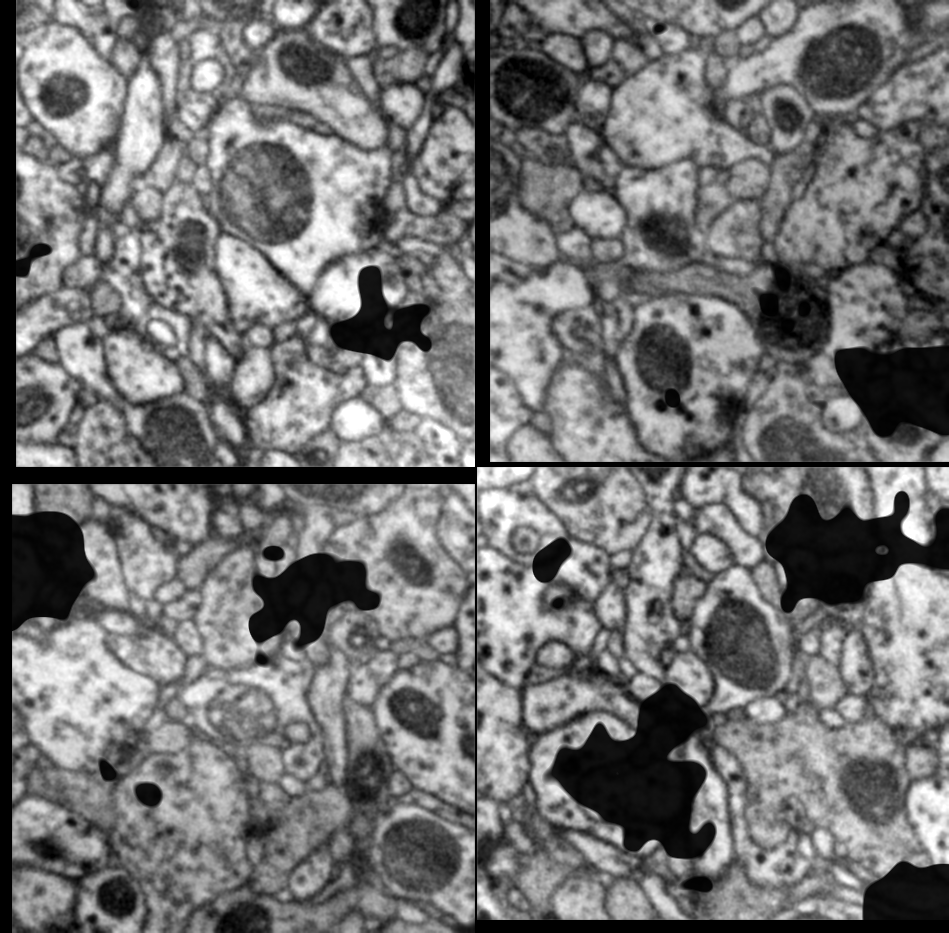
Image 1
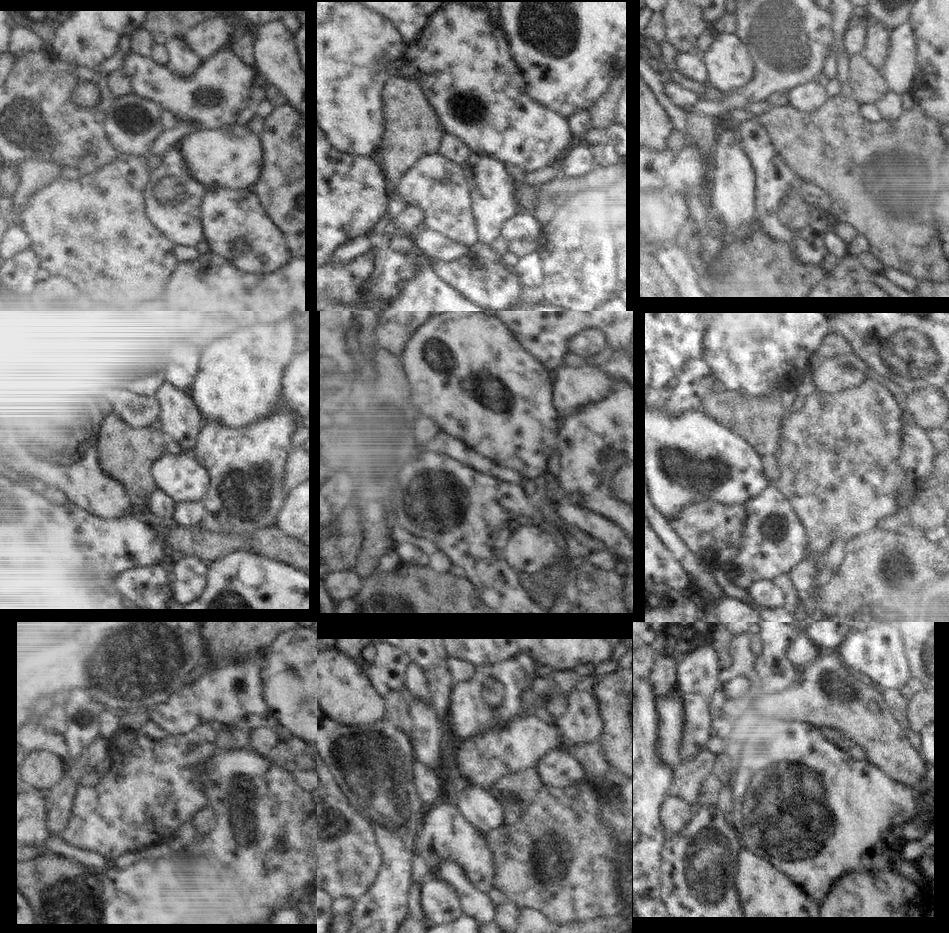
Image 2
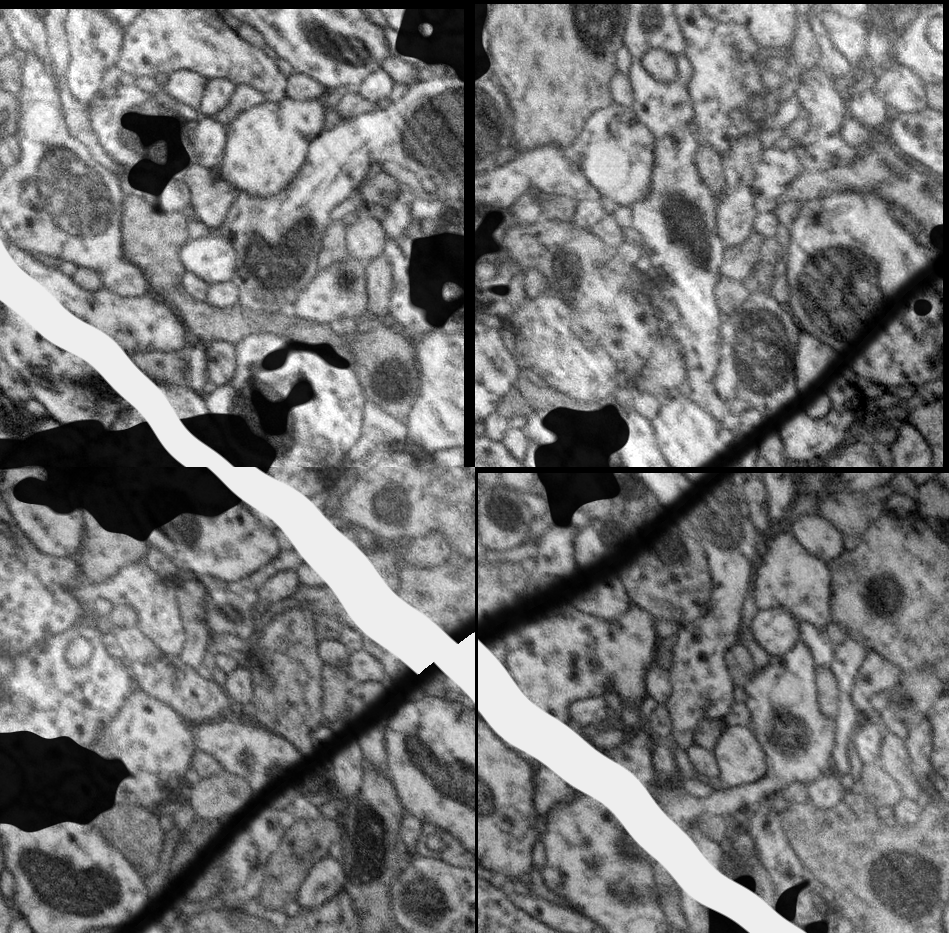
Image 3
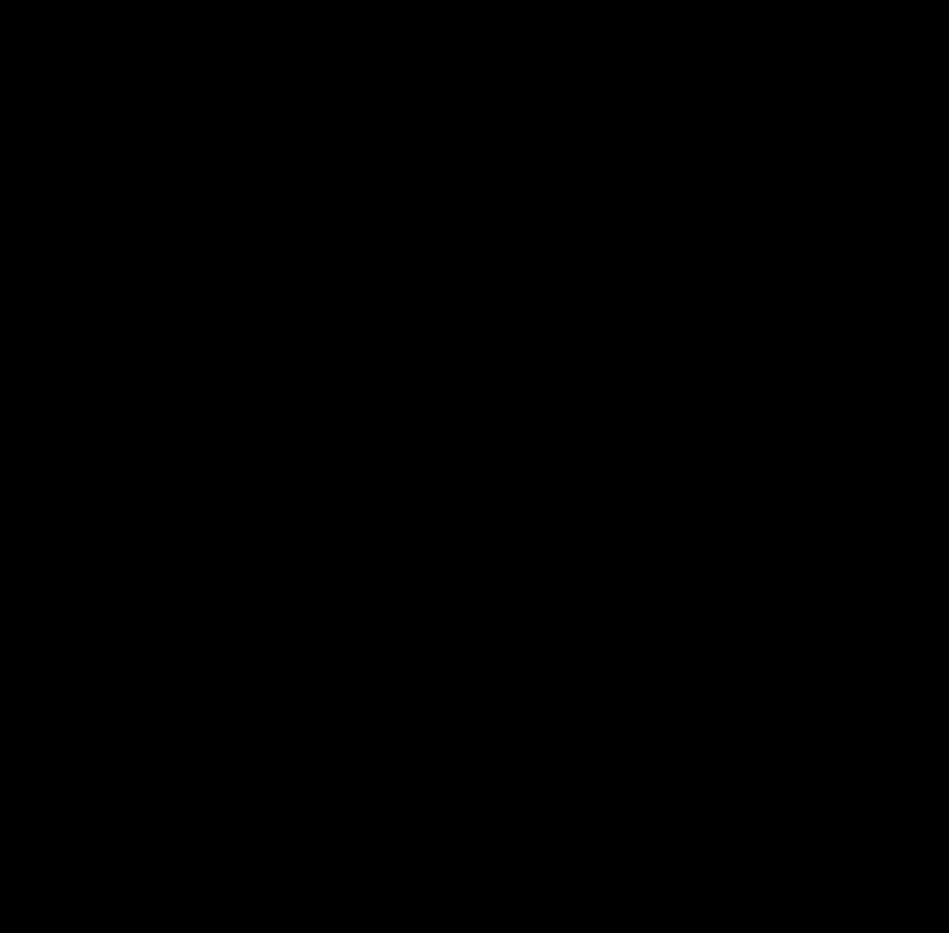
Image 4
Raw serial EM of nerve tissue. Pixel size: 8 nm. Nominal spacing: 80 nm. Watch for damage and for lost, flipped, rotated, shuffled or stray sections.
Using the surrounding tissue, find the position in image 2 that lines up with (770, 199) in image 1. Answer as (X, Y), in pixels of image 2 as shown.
(61, 790)

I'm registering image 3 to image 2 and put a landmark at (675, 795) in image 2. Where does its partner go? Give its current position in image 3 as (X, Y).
(723, 273)

